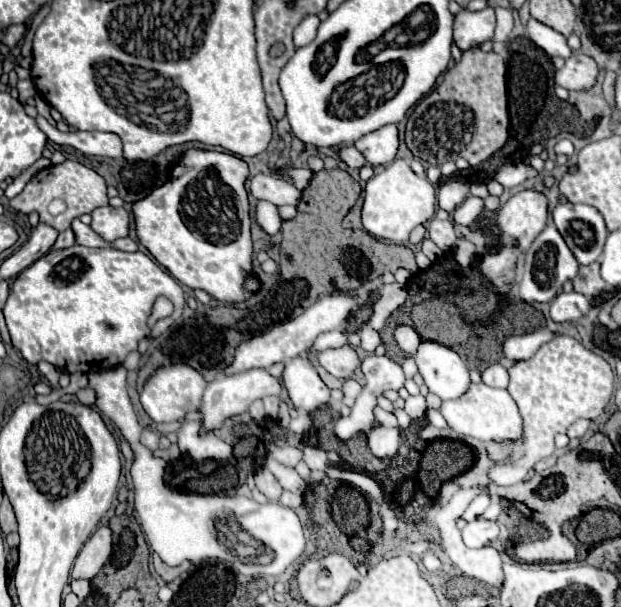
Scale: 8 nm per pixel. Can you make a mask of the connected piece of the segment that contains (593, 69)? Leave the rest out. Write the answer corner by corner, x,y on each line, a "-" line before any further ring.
574,53
566,61
566,65
556,71
554,81
556,81
556,85
560,85
564,89
584,91
594,85
596,75
598,75
596,61
584,53

